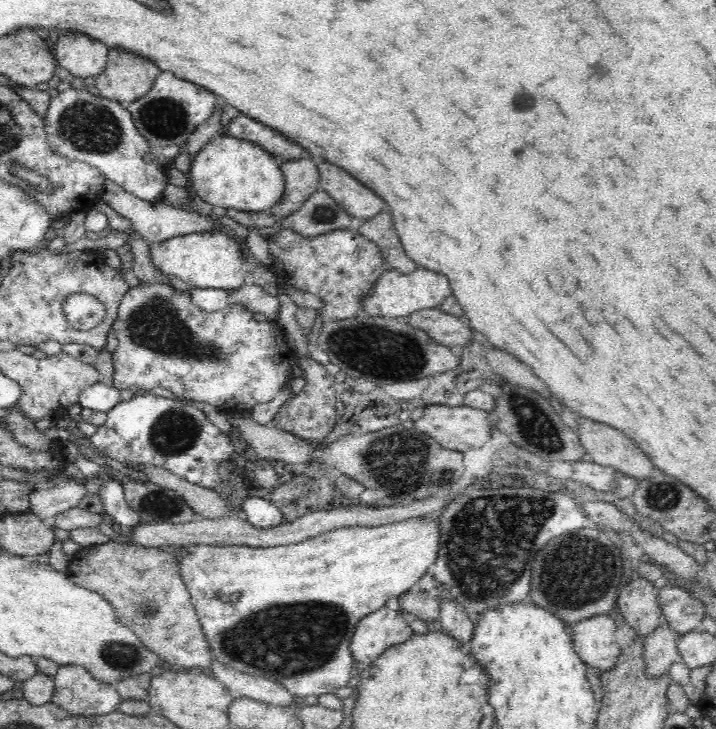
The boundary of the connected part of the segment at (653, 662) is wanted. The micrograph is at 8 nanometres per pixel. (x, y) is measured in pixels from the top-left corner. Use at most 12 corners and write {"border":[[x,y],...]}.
{"border":[[663,621],[645,638],[644,671],[662,678],[683,662],[678,634]]}

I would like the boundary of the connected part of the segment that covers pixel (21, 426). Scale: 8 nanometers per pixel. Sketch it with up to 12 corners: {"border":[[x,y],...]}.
{"border":[[18,407],[3,420],[28,448],[48,448],[51,439]]}

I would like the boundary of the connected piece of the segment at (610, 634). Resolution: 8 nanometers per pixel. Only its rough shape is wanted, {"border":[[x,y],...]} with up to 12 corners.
{"border":[[609,614],[568,626],[574,651],[600,673],[621,653]]}

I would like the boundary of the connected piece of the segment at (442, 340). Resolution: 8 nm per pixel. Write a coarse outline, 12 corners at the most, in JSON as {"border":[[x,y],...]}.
{"border":[[439,307],[409,314],[434,341],[460,348],[474,341],[465,322]]}

